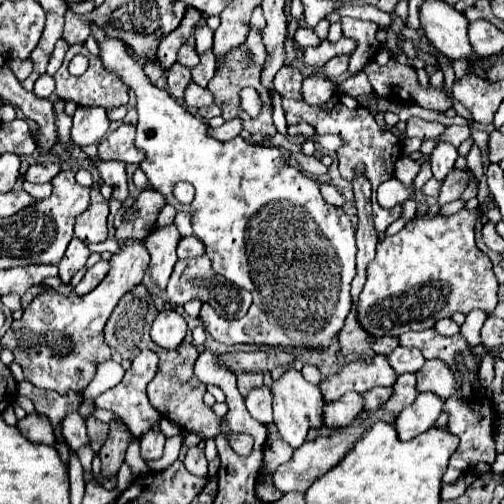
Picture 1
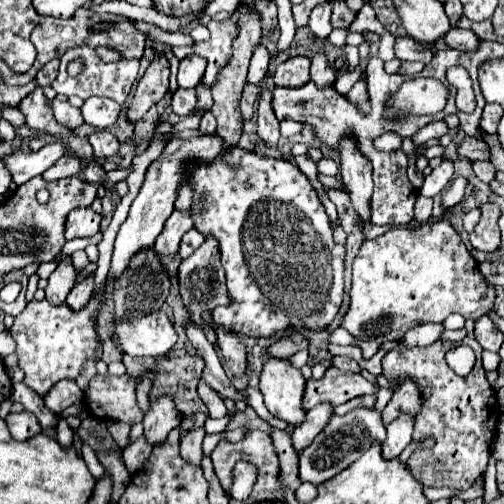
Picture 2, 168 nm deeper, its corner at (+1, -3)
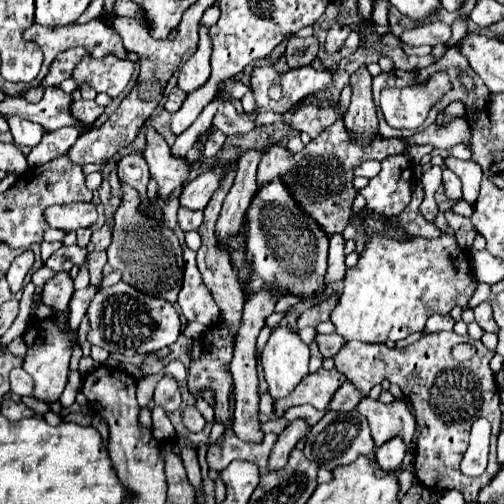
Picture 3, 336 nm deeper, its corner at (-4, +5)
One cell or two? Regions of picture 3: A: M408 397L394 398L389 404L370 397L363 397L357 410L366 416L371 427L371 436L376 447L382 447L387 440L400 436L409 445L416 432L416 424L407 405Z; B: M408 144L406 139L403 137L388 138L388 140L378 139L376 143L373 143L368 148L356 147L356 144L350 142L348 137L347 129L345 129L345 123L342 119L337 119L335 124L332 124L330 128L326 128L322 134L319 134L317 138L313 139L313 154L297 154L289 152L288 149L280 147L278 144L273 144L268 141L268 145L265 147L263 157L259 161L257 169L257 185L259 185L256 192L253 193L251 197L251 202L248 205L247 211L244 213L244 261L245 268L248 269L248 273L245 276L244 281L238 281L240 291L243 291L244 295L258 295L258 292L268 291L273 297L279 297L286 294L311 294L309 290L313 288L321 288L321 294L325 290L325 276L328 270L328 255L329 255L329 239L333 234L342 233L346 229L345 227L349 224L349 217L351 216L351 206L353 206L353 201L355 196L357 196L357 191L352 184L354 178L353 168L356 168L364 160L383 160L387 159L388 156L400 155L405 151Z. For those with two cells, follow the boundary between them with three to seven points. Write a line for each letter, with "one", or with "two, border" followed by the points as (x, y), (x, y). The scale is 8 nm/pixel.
A: one
B: two, border (259, 186), (276, 176), (280, 176), (297, 202), (314, 217), (318, 225), (329, 237)

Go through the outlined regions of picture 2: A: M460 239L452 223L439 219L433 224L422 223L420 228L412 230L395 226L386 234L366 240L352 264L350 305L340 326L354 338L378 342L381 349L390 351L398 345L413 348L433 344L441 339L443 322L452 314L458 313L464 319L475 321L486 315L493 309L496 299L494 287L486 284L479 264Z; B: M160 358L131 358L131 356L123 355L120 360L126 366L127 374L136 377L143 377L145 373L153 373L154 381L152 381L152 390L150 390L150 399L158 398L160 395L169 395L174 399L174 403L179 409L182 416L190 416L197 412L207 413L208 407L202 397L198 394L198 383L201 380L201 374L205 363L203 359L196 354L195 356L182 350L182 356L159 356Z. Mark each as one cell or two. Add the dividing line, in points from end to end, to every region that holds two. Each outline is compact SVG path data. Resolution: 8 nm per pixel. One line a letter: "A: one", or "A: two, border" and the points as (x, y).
A: two, border (442, 323), (436, 321), (420, 323), (410, 328), (398, 339), (389, 339), (380, 344)
B: one

